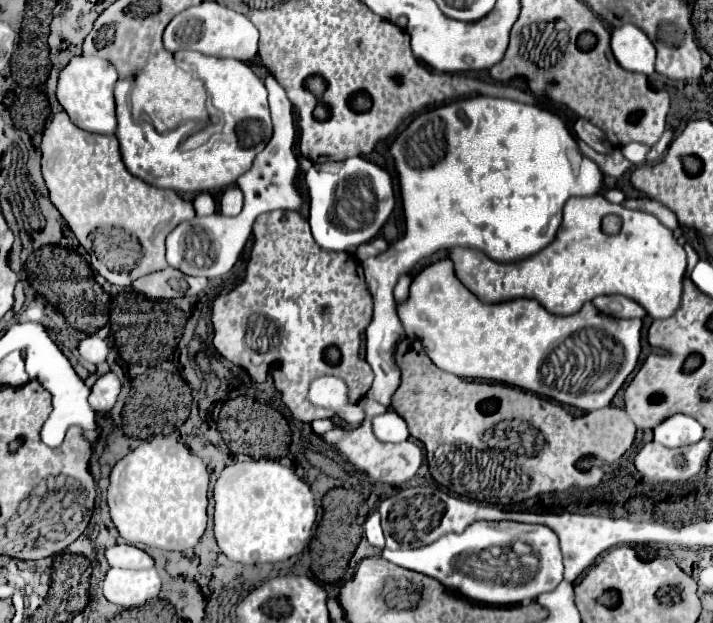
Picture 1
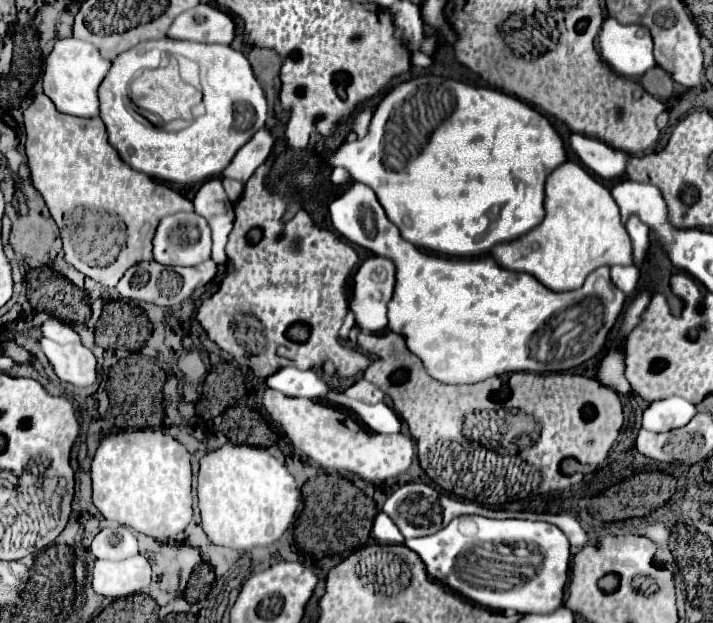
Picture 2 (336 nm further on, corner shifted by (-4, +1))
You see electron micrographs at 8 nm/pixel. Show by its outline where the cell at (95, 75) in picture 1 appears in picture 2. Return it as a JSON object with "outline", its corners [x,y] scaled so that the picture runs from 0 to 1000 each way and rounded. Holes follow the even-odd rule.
{"outline":[[[107,61],[81,64],[73,87],[65,96],[65,109],[59,119],[62,128],[62,151],[79,167],[79,173],[90,183],[132,189],[140,183],[140,157],[137,141],[140,132],[149,125],[157,100],[143,93],[137,77],[123,67],[112,67]]]}

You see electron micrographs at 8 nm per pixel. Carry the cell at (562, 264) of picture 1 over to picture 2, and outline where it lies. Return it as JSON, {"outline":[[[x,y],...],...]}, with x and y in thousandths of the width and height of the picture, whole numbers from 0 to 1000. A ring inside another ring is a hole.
{"outline":[[[797,260],[769,283],[766,350],[757,366],[741,372],[718,392],[698,392],[687,401],[690,414],[710,433],[738,437],[777,469],[811,465],[813,456],[842,427],[886,427],[886,385],[872,360],[870,337],[856,305],[833,289],[813,263]]]}

